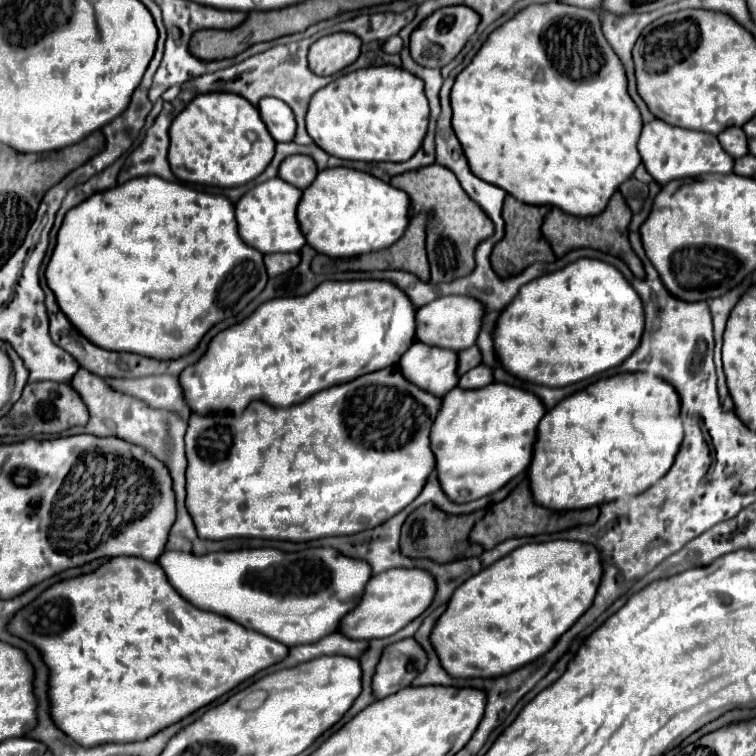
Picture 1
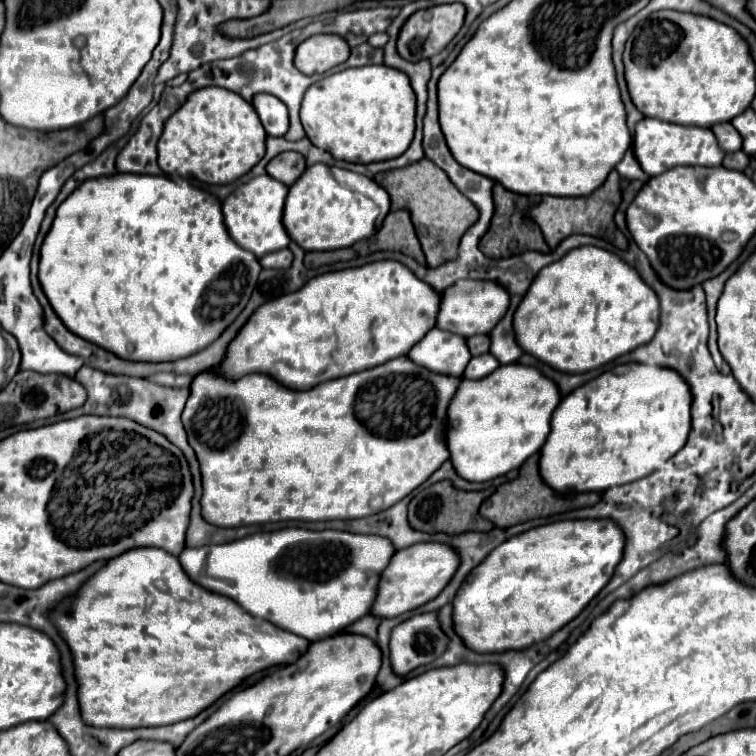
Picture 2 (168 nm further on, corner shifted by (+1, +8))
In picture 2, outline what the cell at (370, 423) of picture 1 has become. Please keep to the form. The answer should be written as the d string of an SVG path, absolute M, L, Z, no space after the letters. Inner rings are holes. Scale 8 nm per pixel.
M399 356L387 364L335 378L331 382L323 382L311 390L291 390L277 382L275 378L267 374L247 374L239 380L223 378L225 374L205 370L197 374L191 382L191 396L183 410L183 426L189 434L189 444L197 454L197 460L201 464L201 476L203 476L203 498L201 498L201 514L207 522L223 528L235 528L235 526L247 526L247 524L265 524L265 522L281 522L281 520L351 520L351 518L365 518L375 512L387 510L393 504L397 504L401 498L411 494L417 486L421 486L447 458L447 406L453 398L453 394L459 388L459 382L463 378L447 376L431 372L415 362L411 362L407 356Z

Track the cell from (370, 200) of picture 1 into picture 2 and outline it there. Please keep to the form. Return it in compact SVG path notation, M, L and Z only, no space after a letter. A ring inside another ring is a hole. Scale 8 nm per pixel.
M315 164L307 166L301 178L289 186L283 208L283 226L289 238L305 252L311 250L339 250L369 238L379 230L389 214L391 200L375 180L343 168Z

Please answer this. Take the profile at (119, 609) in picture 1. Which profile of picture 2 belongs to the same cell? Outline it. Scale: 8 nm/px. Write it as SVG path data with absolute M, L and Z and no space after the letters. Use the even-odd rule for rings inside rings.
M133 548L133 550L127 550L123 556L117 556L115 560L109 560L93 578L89 578L83 584L81 592L77 592L73 598L65 598L51 612L51 620L59 628L61 636L67 640L67 644L73 652L75 672L77 672L77 682L79 682L79 702L81 702L81 708L83 708L83 720L87 720L87 724L111 726L111 728L165 726L165 724L181 722L185 718L193 718L199 712L203 712L205 708L209 708L213 702L217 702L223 694L227 694L229 690L239 686L247 676L251 676L255 672L261 672L265 668L271 668L271 666L293 664L299 656L303 656L303 652L307 652L307 648L311 644L307 638L301 638L293 632L281 630L267 620L249 616L247 612L239 610L237 602L233 602L231 598L205 590L203 586L199 586L197 582L193 582L185 574L177 556L173 556L173 554L169 554L161 548Z

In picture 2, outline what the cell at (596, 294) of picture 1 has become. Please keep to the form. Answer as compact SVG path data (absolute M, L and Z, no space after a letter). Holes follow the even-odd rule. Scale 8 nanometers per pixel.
M579 246L567 252L561 260L545 266L535 276L531 288L527 290L513 316L513 328L519 346L527 354L533 354L535 358L547 362L561 372L577 374L605 366L615 358L647 344L659 328L659 314L661 308L657 294L641 280L633 266L603 248Z

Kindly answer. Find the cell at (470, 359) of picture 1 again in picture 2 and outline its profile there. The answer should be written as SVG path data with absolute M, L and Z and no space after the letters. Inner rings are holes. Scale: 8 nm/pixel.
M471 336L471 340L467 340L467 346L469 346L473 356L489 352L489 344L491 344L489 336Z

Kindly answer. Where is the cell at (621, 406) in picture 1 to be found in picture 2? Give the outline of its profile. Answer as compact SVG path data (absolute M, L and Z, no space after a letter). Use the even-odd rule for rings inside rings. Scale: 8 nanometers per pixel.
M631 362L631 364L621 364L615 366L607 372L603 372L601 376L593 378L591 382L575 388L571 394L567 394L559 408L553 414L551 420L551 434L541 450L541 460L539 460L539 470L543 480L547 480L547 484L551 484L551 488L555 488L557 492L597 492L597 490L607 490L611 486L623 486L627 482L635 482L639 478L649 476L651 472L655 472L663 462L667 462L671 456L675 456L687 442L689 430L691 430L691 400L689 398L689 384L685 382L685 378L681 374L677 374L671 368L661 368L661 366L647 366L647 364L639 364L639 362Z

